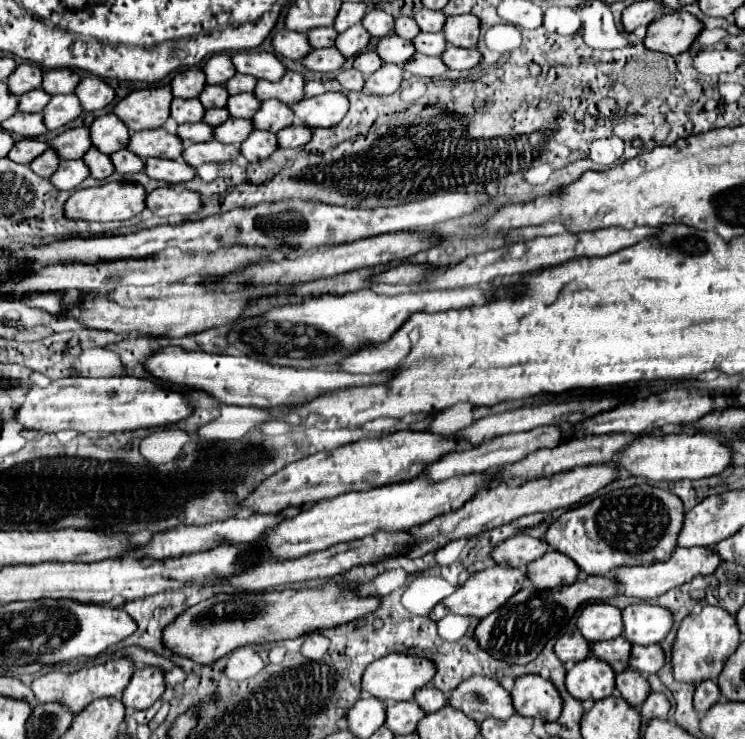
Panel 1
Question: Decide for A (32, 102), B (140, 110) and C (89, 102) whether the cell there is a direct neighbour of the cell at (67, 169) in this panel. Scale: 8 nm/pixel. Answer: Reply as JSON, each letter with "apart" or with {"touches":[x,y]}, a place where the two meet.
{"A":"apart","B":"apart","C":"apart"}

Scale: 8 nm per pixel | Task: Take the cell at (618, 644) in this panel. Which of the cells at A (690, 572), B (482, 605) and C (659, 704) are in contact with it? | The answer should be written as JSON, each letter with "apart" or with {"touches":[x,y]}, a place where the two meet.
{"A":"apart","B":"apart","C":"apart"}

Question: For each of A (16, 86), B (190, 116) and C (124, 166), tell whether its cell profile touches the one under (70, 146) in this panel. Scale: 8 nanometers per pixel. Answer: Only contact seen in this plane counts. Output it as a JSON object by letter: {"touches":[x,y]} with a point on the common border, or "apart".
{"A":"apart","B":"apart","C":"apart"}

